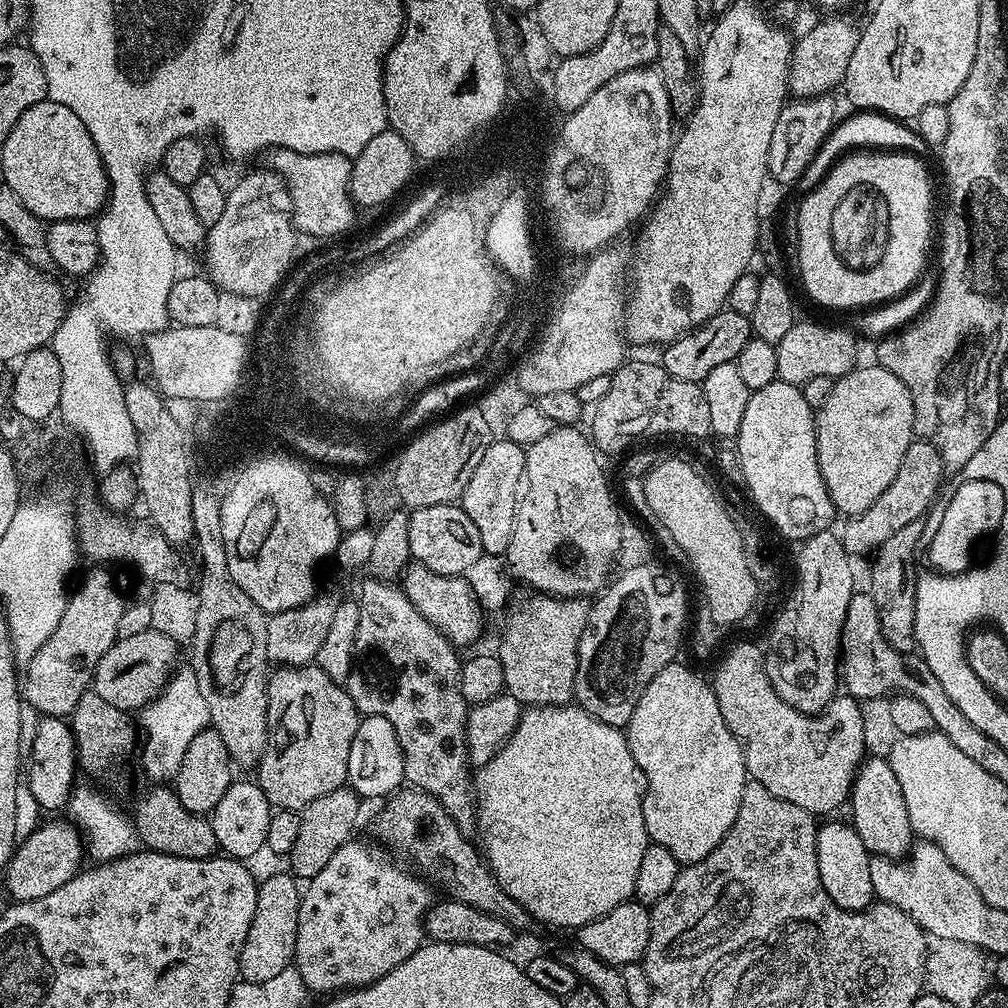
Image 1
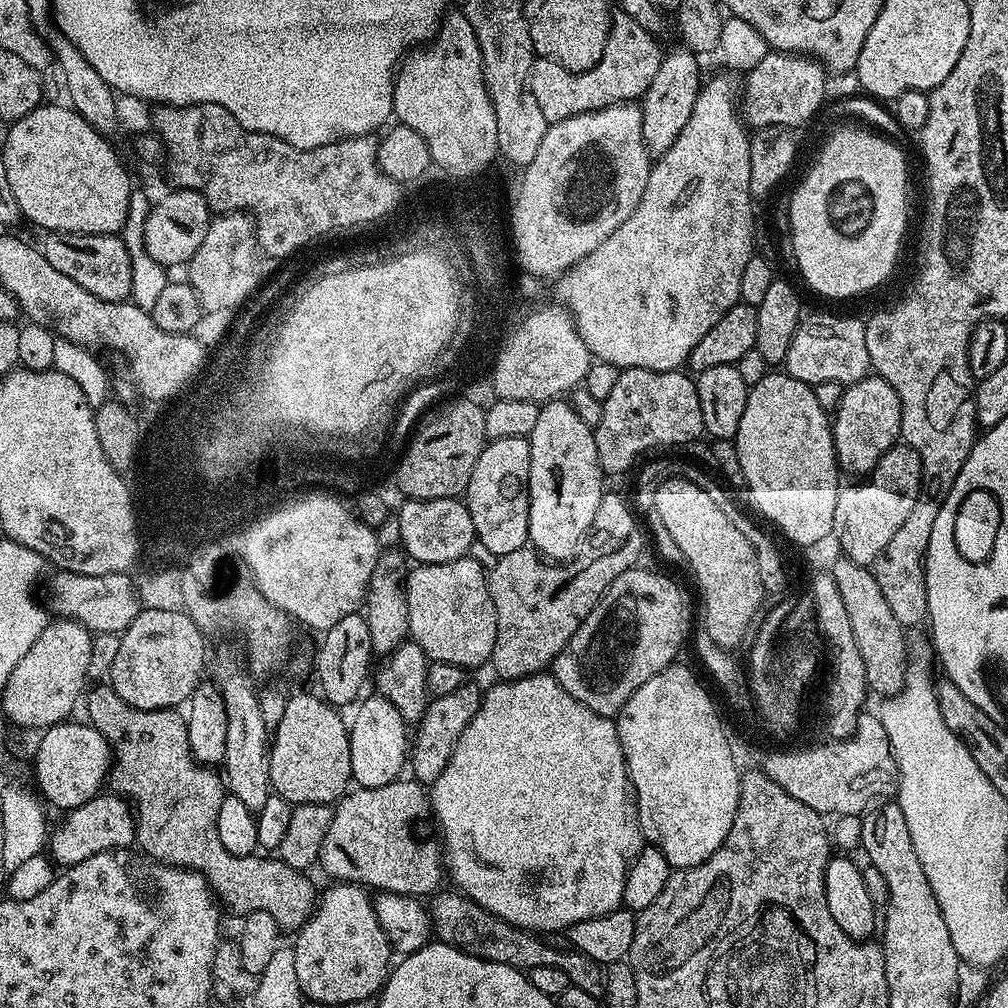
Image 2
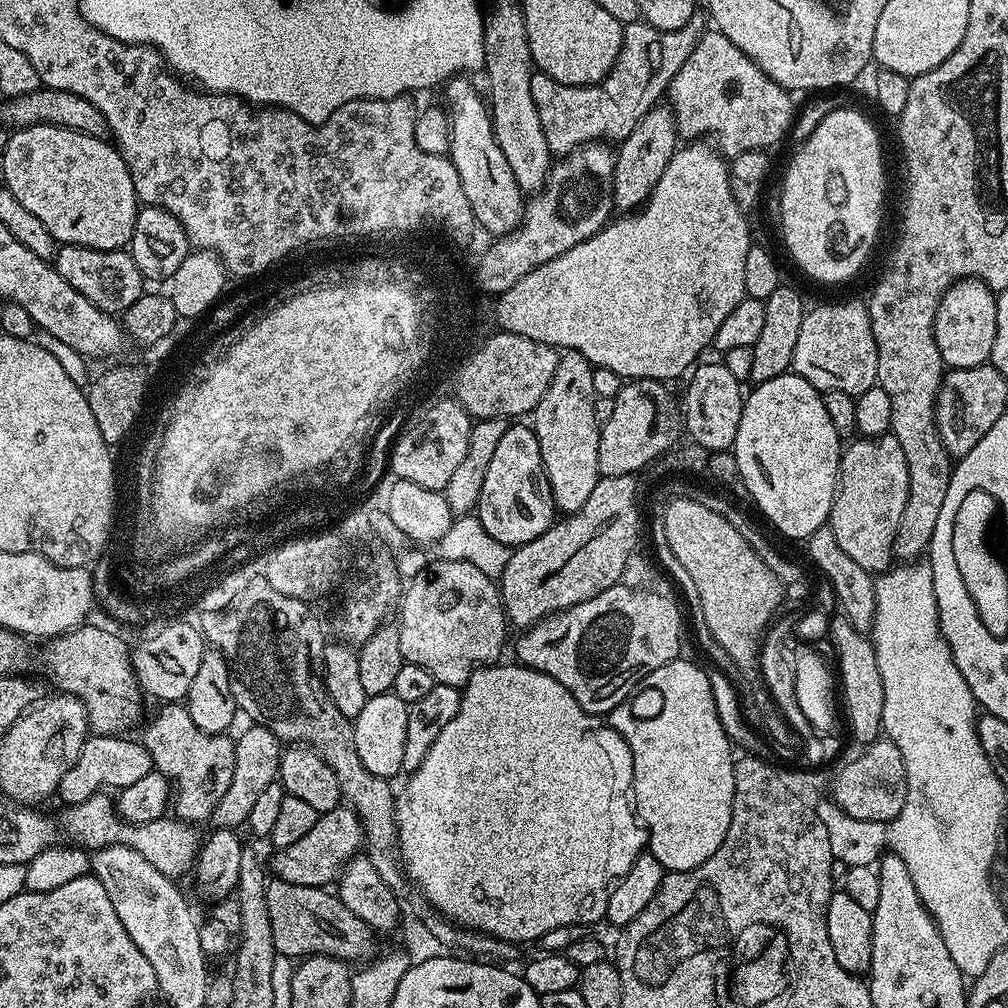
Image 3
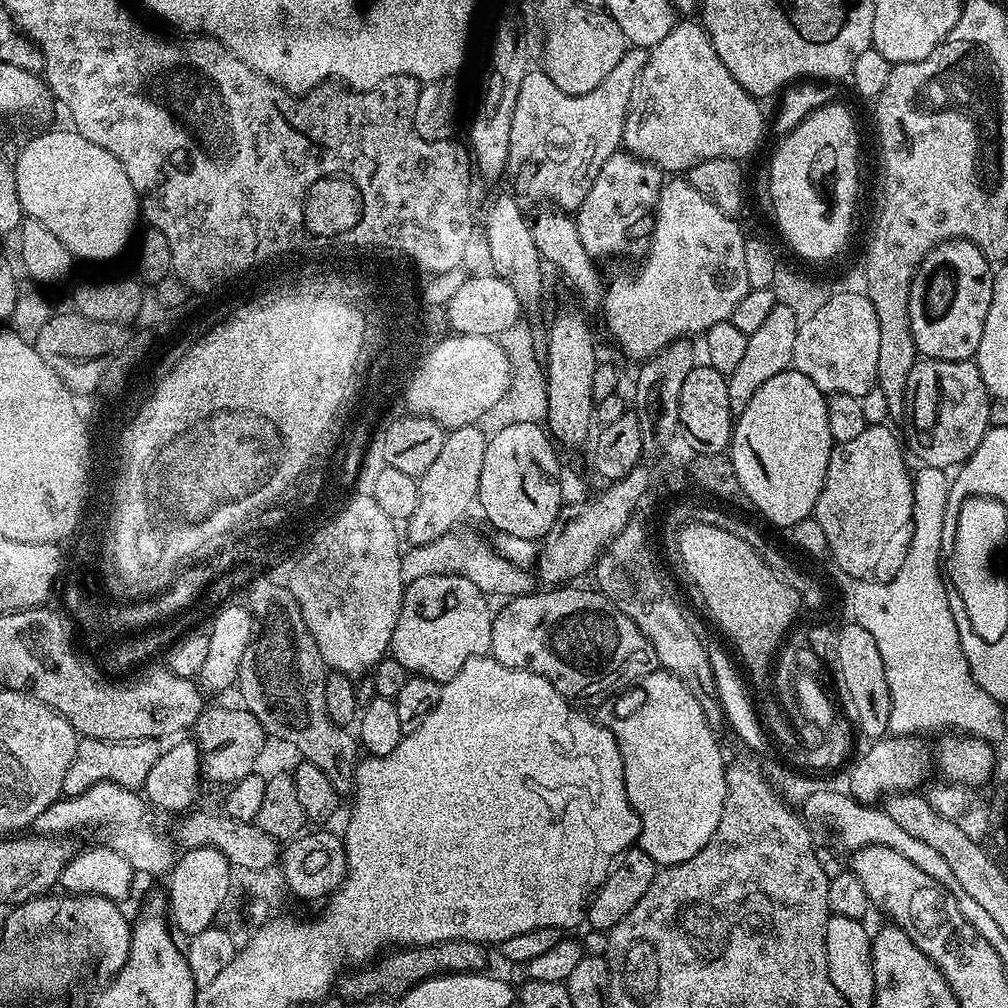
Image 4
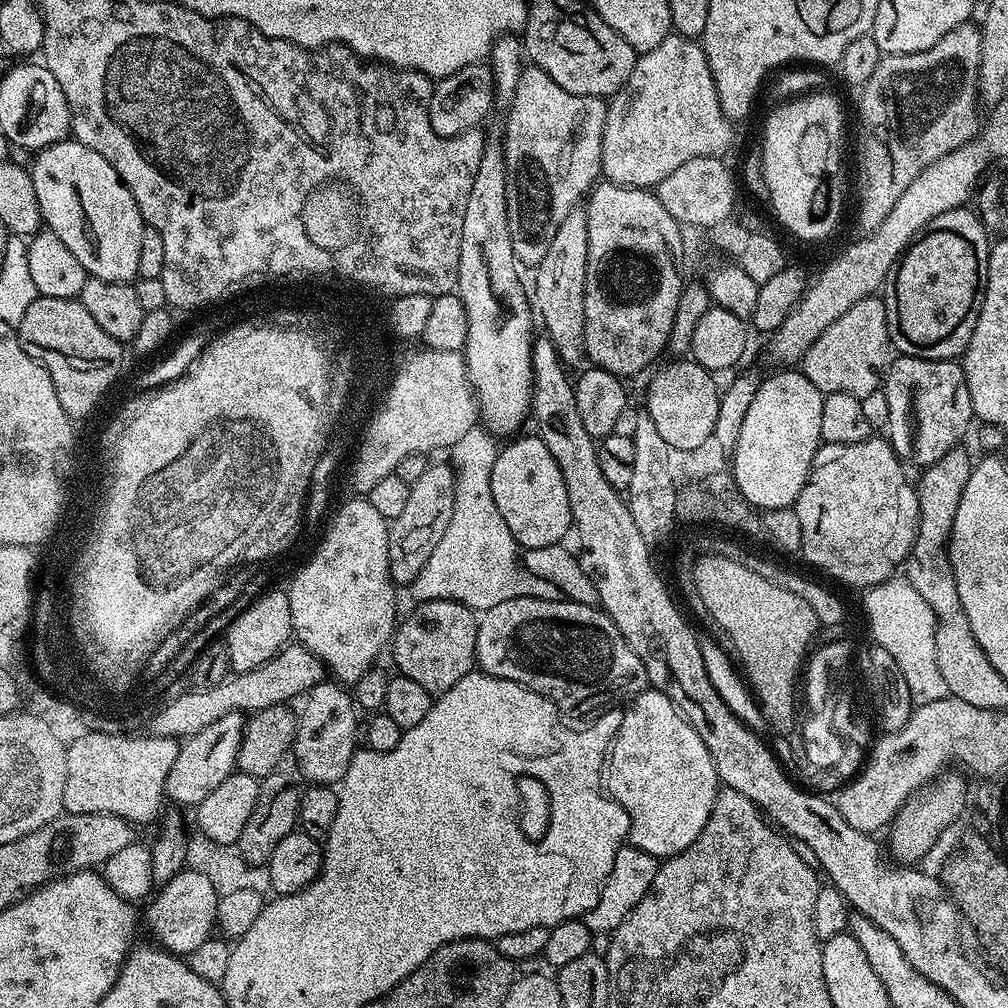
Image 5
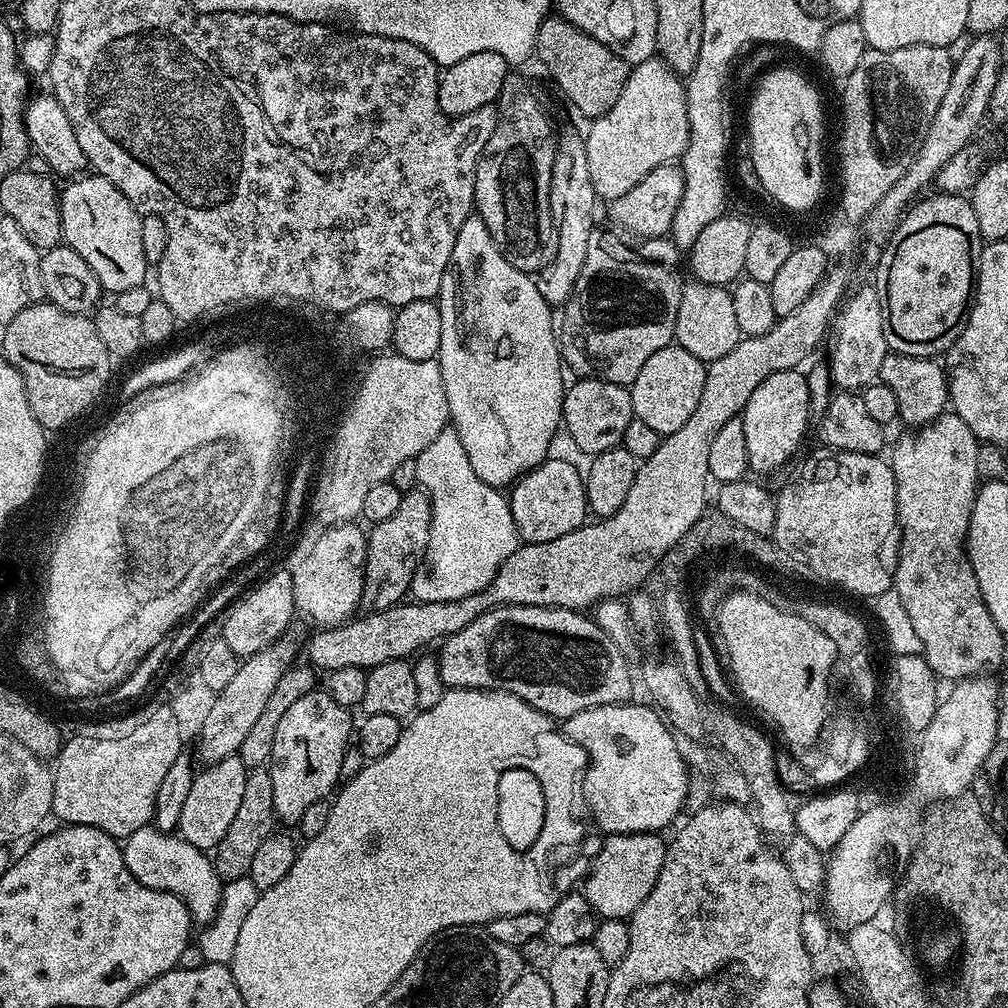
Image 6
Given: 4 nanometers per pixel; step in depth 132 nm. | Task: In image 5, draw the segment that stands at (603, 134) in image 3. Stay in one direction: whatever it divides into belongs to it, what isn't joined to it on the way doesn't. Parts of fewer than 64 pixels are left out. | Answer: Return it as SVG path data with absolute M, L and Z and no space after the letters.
M528 66L520 73L514 98L507 105L506 112L508 121L504 124L502 143L506 166L506 214L510 242L521 265L535 266L542 262L542 258L546 258L546 250L550 250L550 242L554 242L554 234L566 214L570 214L601 179L602 134L608 104L599 96L569 96L541 68Z

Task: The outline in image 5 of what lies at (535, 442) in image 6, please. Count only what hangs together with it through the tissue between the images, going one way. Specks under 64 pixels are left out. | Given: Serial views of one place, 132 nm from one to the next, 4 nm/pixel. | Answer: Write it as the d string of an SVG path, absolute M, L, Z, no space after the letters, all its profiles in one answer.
M489 139L484 146L482 162L478 162L478 174L474 174L474 186L470 186L470 198L466 198L466 214L462 214L462 242L460 243L460 253L458 254L458 278L456 279L456 292L464 304L464 319L466 321L466 331L464 334L464 346L462 349L464 365L467 368L468 384L474 393L475 403L478 405L479 415L482 417L483 427L497 437L508 438L521 431L520 423L524 416L529 415L532 402L532 342L534 331L532 332L532 320L534 324L534 308L530 303L530 296L524 293L524 284L520 281L521 269L512 243L510 242L510 230L508 229L508 215L506 214L506 166L504 165L504 145L499 139Z

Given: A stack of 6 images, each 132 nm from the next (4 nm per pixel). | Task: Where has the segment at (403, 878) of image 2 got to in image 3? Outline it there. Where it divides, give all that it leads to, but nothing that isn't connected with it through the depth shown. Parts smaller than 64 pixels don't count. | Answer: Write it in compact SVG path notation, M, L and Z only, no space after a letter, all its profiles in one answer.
M341 806L329 812L319 813L314 827L294 846L286 846L279 849L271 857L270 868L275 879L285 880L294 886L314 886L323 888L331 885L339 877L345 863L361 851L365 843L364 827L355 812L347 806Z

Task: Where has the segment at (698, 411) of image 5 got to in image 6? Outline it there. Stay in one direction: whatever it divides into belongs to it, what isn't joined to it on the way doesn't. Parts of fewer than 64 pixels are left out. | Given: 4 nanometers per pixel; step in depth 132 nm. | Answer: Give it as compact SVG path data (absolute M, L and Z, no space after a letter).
M673 342L658 350L642 366L638 378L630 385L632 394L632 415L646 422L650 430L669 436L674 430L686 426L686 418L694 414L698 398L702 398L702 386L706 386L705 361L694 358L690 350Z

